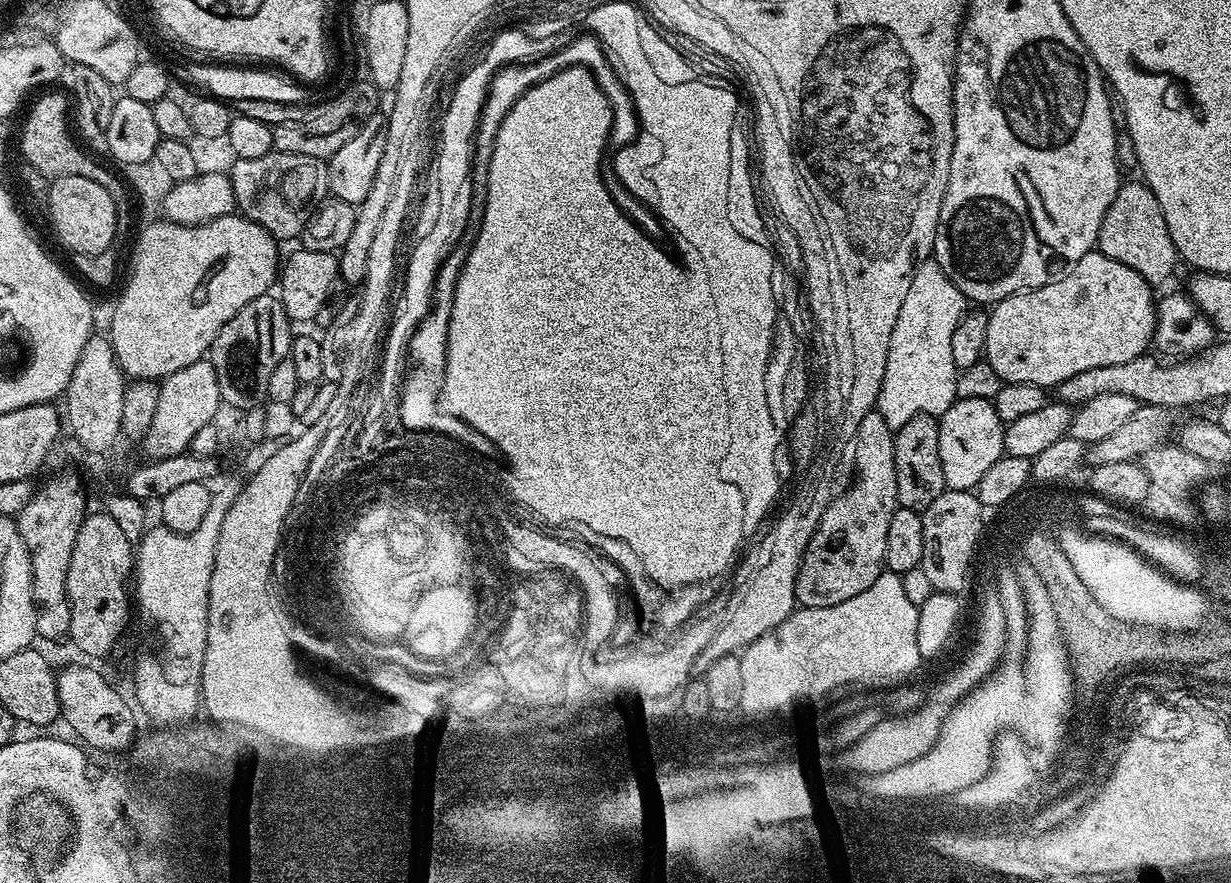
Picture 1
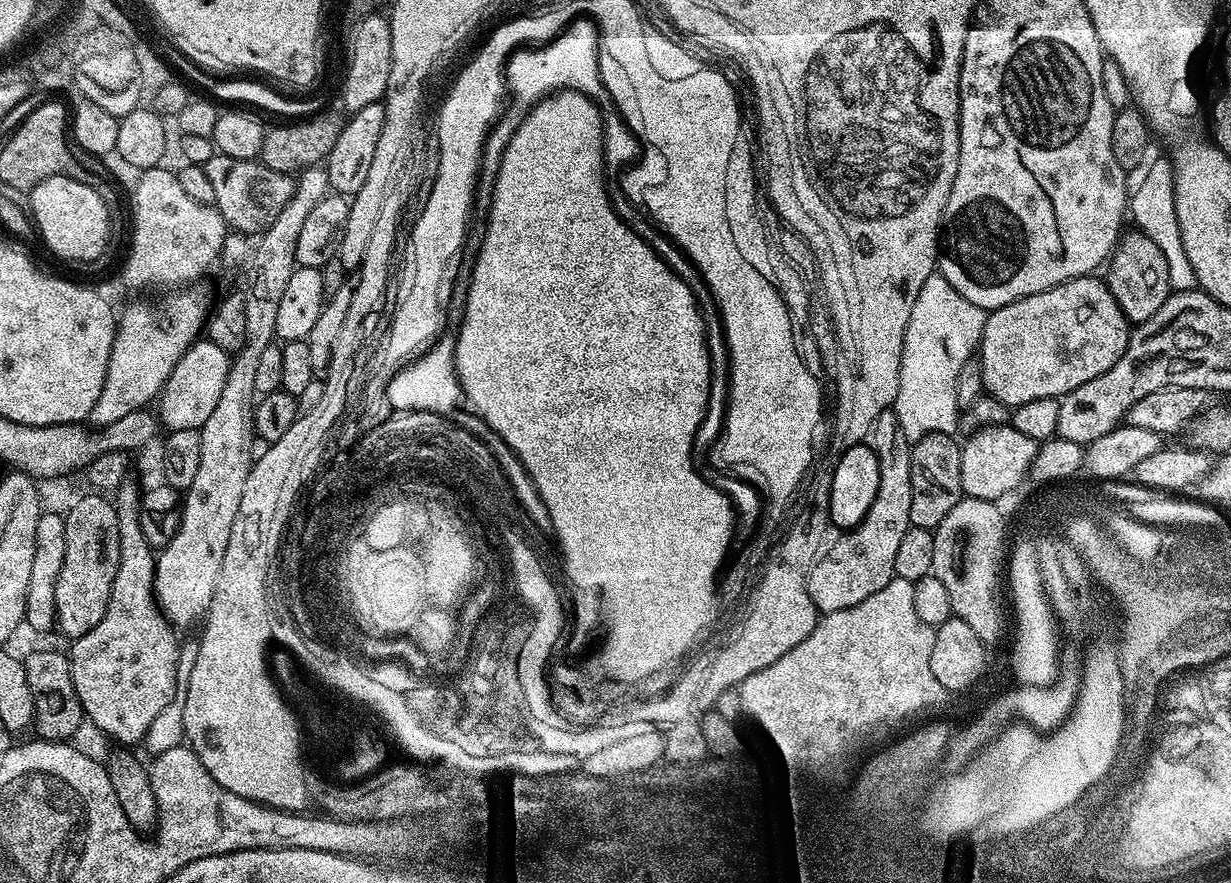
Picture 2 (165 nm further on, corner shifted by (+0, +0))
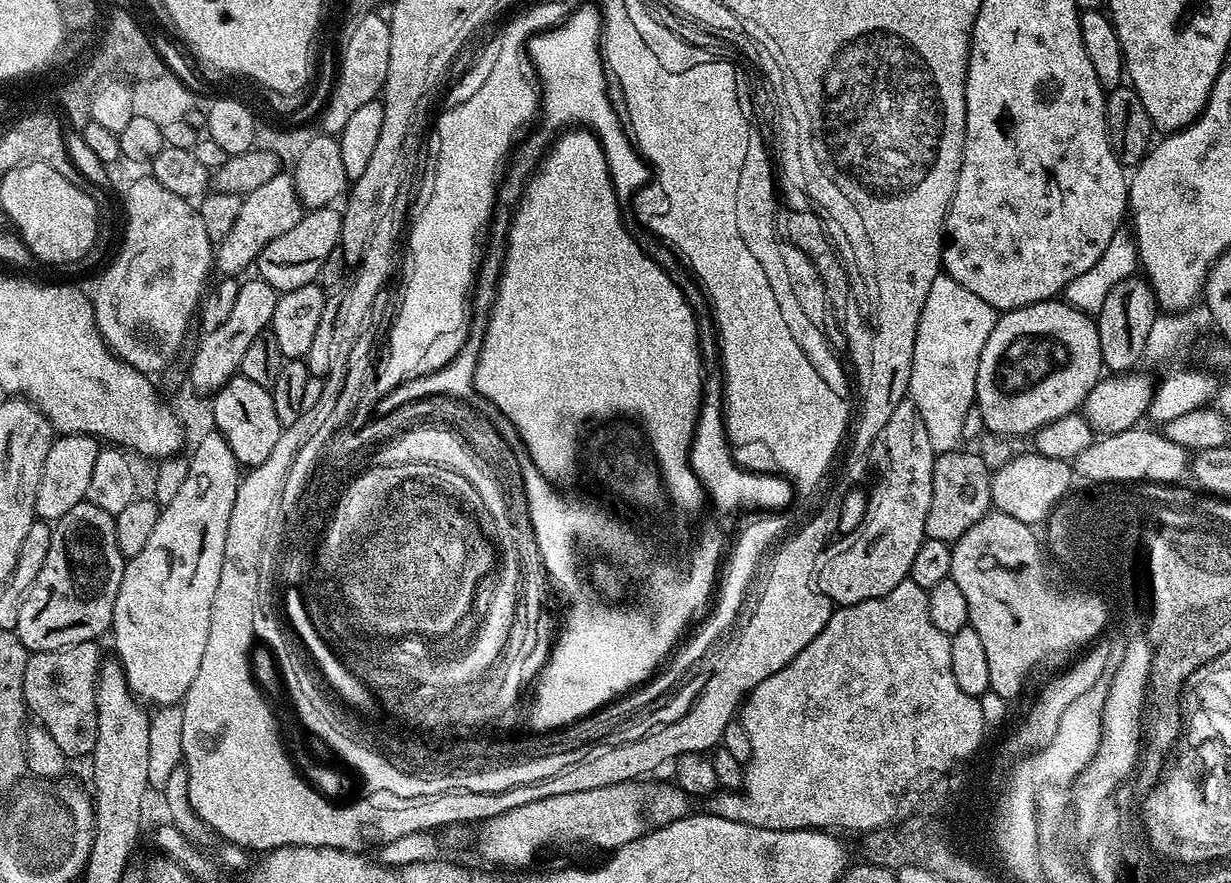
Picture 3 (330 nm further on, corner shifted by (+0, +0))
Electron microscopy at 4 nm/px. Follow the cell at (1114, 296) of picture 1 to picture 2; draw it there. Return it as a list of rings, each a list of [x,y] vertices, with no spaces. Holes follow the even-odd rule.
[[[1096,274],[1079,276],[1073,280],[1062,282],[1050,290],[1042,290],[1038,294],[1030,294],[1026,298],[1018,298],[1001,308],[993,308],[987,313],[984,321],[984,333],[980,339],[980,347],[978,349],[982,382],[984,383],[984,392],[987,395],[993,396],[998,402],[1002,402],[1009,410],[1022,406],[1024,402],[1034,402],[1037,398],[1061,398],[1070,394],[1072,390],[1078,389],[1081,384],[1090,382],[1092,378],[1097,378],[1099,375],[1104,374],[1106,370],[1118,362],[1119,356],[1126,350],[1130,325],[1124,319],[1124,315],[1121,314],[1120,307],[1114,302],[1107,283],[1101,277],[1099,280],[1098,277],[1099,275]]]

